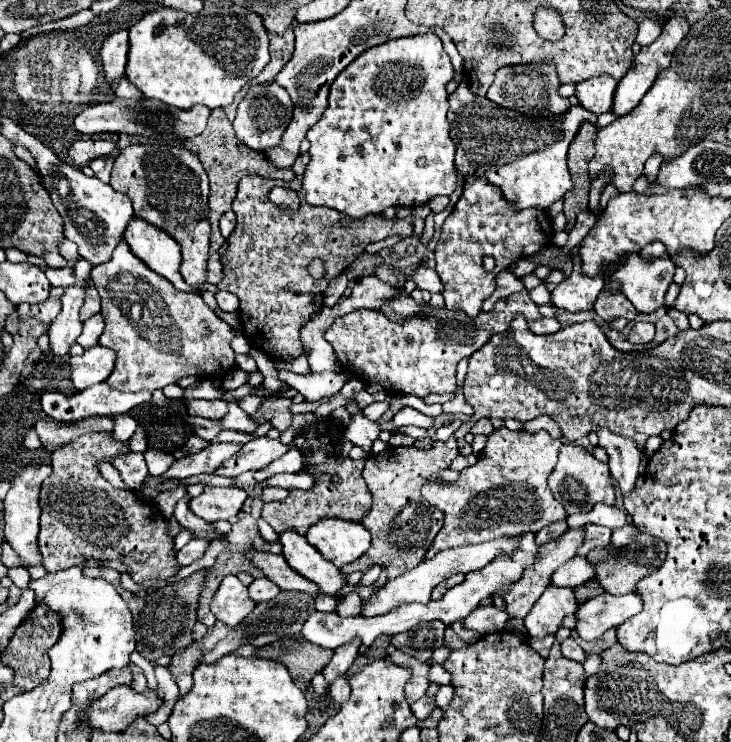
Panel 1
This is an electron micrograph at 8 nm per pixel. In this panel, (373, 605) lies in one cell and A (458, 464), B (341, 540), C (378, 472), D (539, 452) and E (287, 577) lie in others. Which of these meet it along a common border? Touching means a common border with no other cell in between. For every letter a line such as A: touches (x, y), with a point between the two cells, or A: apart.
A: apart
B: apart
C: touches (406, 571)
D: touches (467, 545)
E: apart

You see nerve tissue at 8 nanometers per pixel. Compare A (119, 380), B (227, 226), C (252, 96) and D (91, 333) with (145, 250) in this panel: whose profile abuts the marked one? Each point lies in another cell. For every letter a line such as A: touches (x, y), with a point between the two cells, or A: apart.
A: touches (152, 269)
B: apart
C: apart
D: apart

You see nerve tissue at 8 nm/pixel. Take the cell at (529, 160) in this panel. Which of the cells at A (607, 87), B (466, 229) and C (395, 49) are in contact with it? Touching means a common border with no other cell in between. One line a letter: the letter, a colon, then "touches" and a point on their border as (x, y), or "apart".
A: touches (588, 110)
B: touches (503, 193)
C: touches (450, 134)

